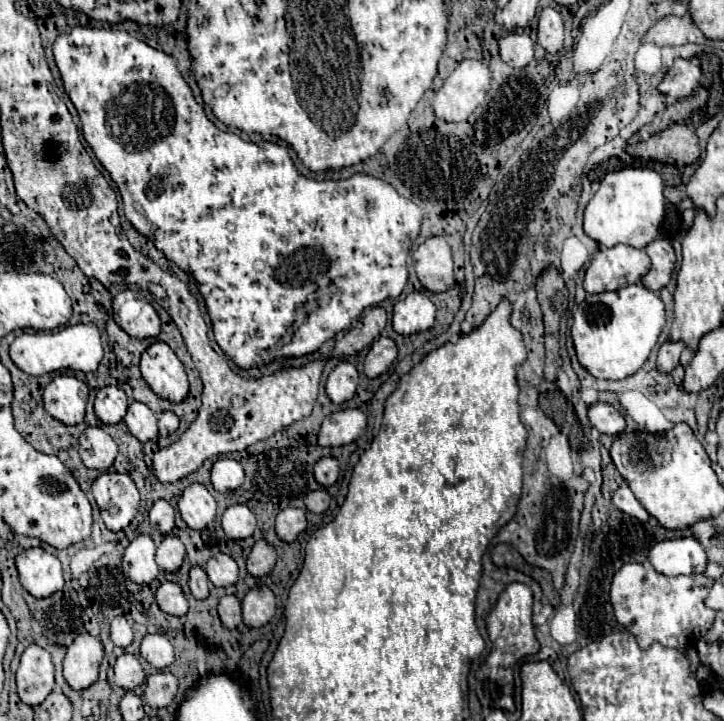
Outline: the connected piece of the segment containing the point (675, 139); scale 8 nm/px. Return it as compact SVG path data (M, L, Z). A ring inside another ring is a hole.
M673 123L643 143L643 155L661 163L685 167L699 159L699 139L691 127Z

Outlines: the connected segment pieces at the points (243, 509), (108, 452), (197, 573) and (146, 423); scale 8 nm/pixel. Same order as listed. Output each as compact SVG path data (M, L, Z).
M233 505L223 513L223 531L229 539L245 539L255 533L257 521L247 505Z
M87 427L79 439L79 455L85 467L107 471L117 457L117 443L99 427Z
M193 567L189 573L189 589L195 599L207 599L209 597L209 577L203 571L203 567Z
M133 401L129 405L125 423L127 423L131 435L137 437L141 443L147 443L157 437L157 417L147 405L143 405L139 401Z

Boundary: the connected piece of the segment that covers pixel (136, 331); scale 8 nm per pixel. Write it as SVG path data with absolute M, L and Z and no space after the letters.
M125 289L115 295L113 317L117 325L135 339L157 337L161 331L161 319L153 305L133 289Z

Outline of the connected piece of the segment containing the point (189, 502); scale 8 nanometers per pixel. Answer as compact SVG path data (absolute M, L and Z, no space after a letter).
M191 483L179 499L179 513L183 521L195 531L207 529L215 519L215 511L217 511L215 499L199 483Z

